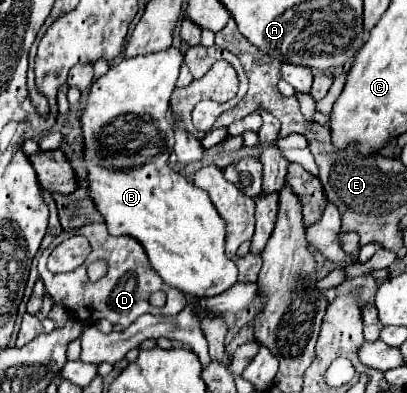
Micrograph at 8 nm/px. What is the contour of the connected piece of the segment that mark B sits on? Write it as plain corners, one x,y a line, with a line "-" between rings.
169,48
167,52
121,60
111,66
105,76
93,80
79,116
83,130
83,158
89,196
103,216
109,234
135,238
145,248
153,270
169,286
187,296
211,298
223,294
237,282
237,266
225,256
225,222
215,212
207,192
189,184
169,166
169,156
173,152
173,128
167,122
167,110
181,62
181,52

